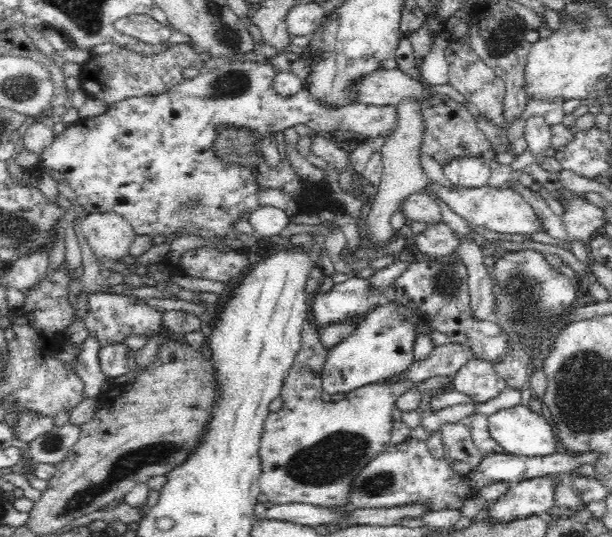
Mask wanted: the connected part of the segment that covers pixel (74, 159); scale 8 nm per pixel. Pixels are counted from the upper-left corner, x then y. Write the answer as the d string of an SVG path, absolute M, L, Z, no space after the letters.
M260 57L257 62L228 62L221 63L209 72L199 73L197 76L185 79L179 84L172 86L167 92L158 95L143 95L139 97L126 98L122 101L113 103L108 109L99 116L93 118L85 118L79 116L75 123L66 127L66 129L56 135L53 142L43 149L39 160L36 164L36 168L40 171L49 172L55 170L55 172L61 172L65 176L64 180L67 180L69 186L74 190L79 204L84 208L87 213L93 212L115 212L120 214L127 222L132 224L133 230L136 235L143 236L157 236L157 234L163 234L163 236L183 236L186 233L196 234L199 238L209 238L212 240L210 244L213 249L217 251L230 250L229 247L219 244L219 238L236 238L239 236L239 232L235 229L235 222L243 218L243 212L249 215L254 210L260 207L257 190L257 179L255 179L255 173L251 167L247 165L239 165L237 163L229 163L229 161L223 161L223 158L219 157L213 150L213 142L219 134L222 133L225 128L236 128L237 130L244 130L246 134L251 134L254 137L254 143L250 154L255 154L255 150L261 150L261 142L265 136L269 134L277 134L277 132L283 132L286 128L293 128L297 124L305 124L309 126L315 134L317 133L329 133L337 129L349 130L351 132L359 132L363 137L368 138L379 138L383 136L384 140L387 140L393 132L395 132L395 124L397 122L397 107L394 106L375 106L368 105L365 103L347 104L347 106L323 106L320 102L317 102L311 92L306 88L299 90L295 96L283 96L280 95L274 89L274 76L277 74L276 68L270 63L271 60Z

